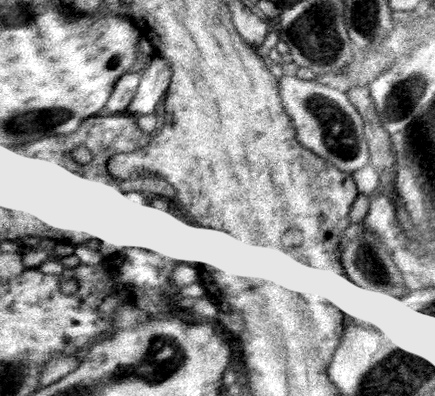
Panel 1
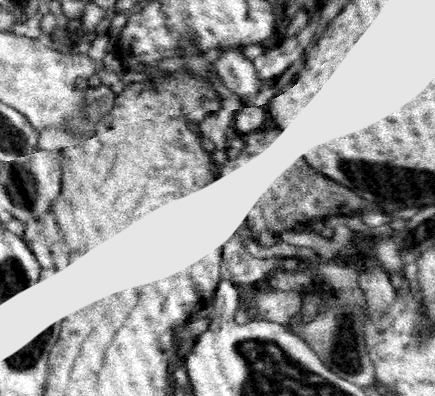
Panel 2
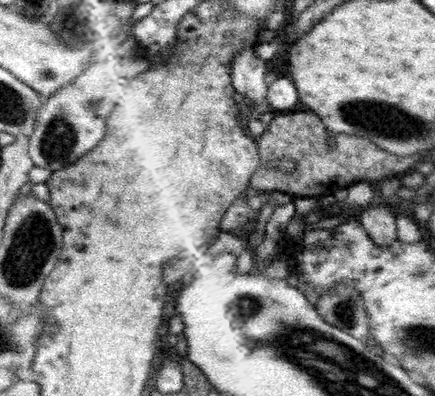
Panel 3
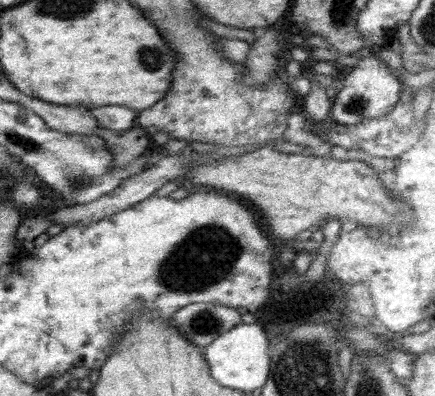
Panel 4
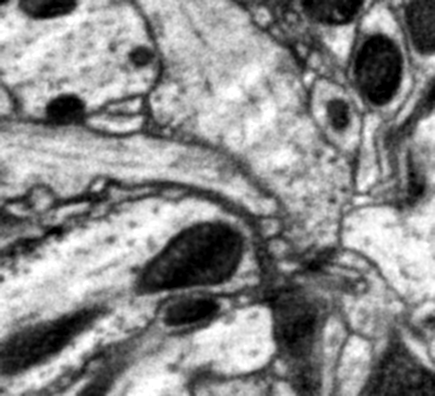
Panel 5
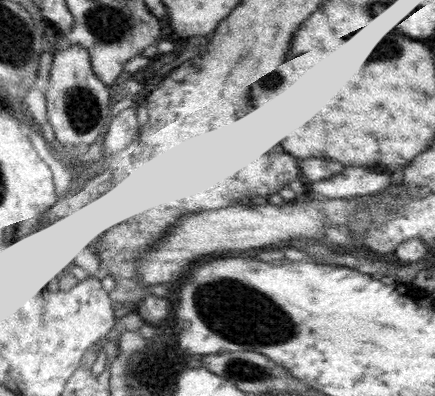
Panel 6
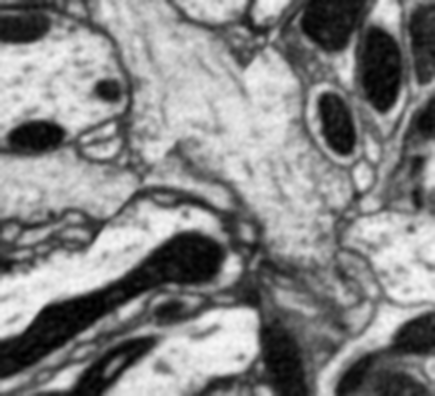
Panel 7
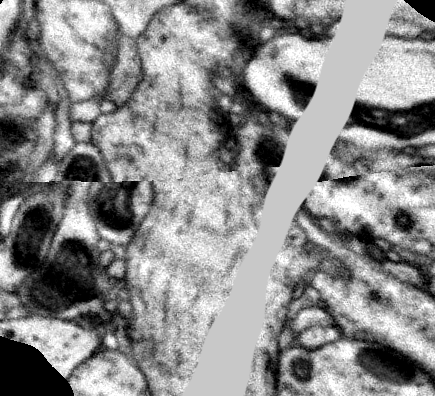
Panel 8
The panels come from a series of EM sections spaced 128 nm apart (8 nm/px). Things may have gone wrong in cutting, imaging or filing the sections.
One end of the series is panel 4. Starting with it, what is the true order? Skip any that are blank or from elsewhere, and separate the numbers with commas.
4, 6, 5, 7, 8, 1, 3, 2

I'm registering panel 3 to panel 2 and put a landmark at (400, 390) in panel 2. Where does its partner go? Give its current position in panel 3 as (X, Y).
(400, 341)

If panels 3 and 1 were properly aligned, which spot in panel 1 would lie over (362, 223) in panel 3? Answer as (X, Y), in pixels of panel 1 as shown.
(27, 275)

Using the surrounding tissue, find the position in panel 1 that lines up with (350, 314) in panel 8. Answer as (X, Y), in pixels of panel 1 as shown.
(102, 132)

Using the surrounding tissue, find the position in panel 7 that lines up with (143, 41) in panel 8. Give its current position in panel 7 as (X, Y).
(353, 289)

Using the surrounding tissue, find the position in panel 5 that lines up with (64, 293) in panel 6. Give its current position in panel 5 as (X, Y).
(391, 211)

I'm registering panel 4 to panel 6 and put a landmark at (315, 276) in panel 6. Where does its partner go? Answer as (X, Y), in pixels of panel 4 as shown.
(124, 222)

